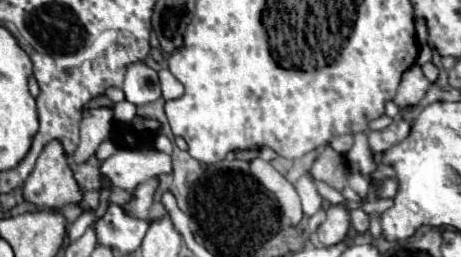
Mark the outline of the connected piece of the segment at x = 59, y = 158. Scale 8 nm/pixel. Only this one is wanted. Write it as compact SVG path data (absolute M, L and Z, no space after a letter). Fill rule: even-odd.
M57 139L47 143L47 147L41 151L33 173L27 177L27 181L23 185L23 195L25 195L25 201L35 203L37 207L47 207L47 209L59 209L65 205L79 205L81 203L83 191L73 177L67 153L63 151L63 145Z

